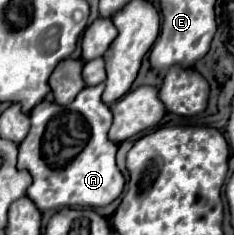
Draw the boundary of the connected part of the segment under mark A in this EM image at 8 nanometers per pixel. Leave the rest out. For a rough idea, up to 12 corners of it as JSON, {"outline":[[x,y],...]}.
{"outline":[[103,85],[41,101],[19,145],[39,211],[107,207],[125,179]]}

